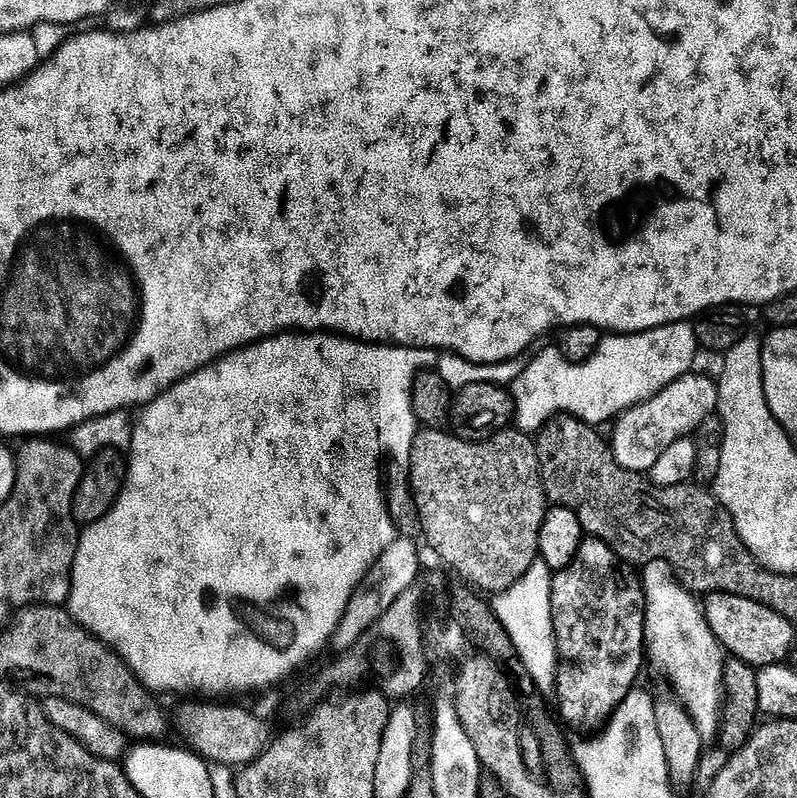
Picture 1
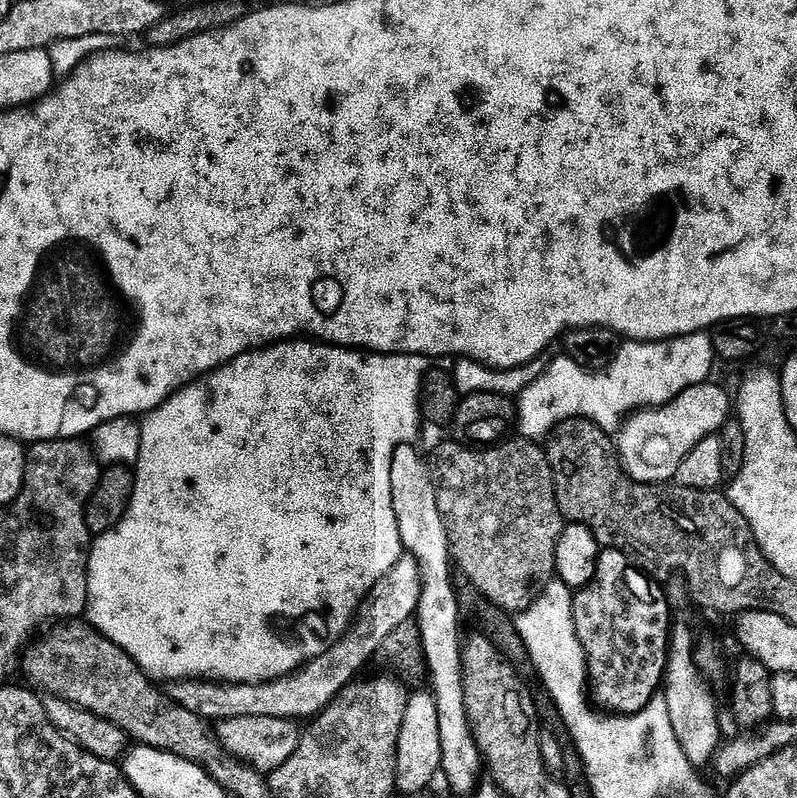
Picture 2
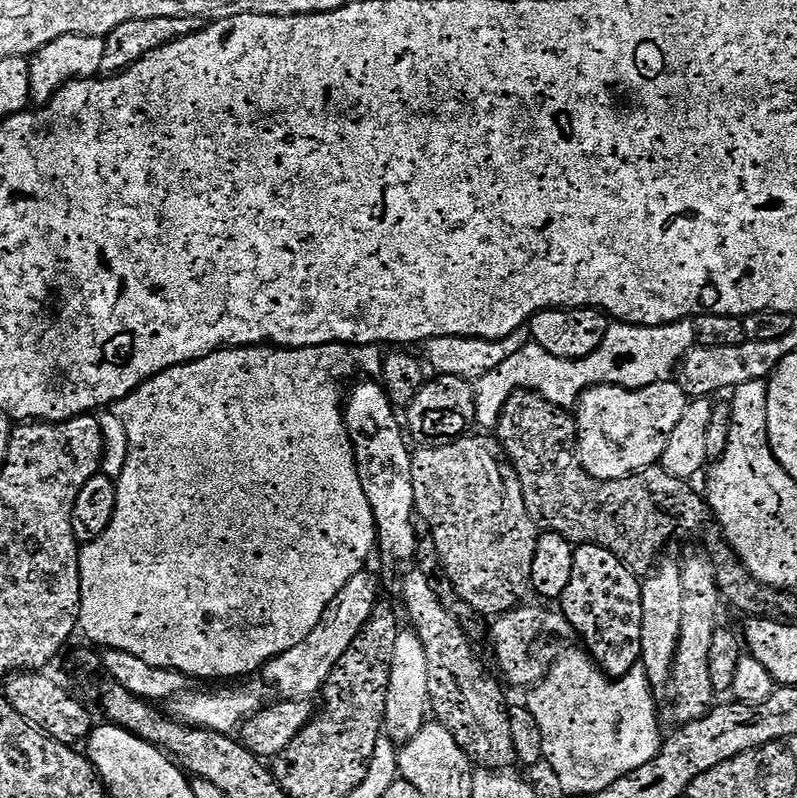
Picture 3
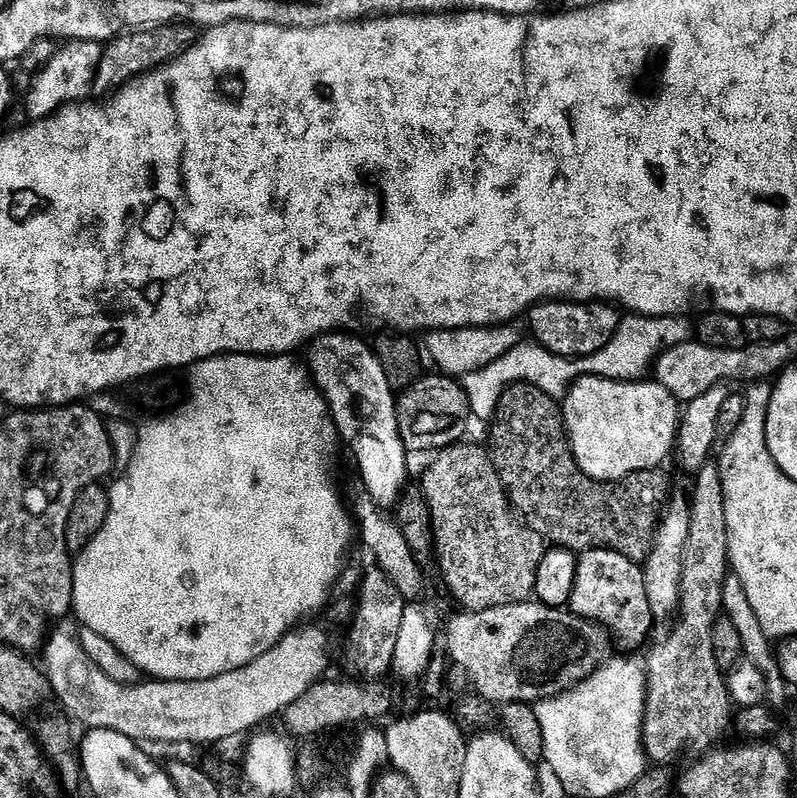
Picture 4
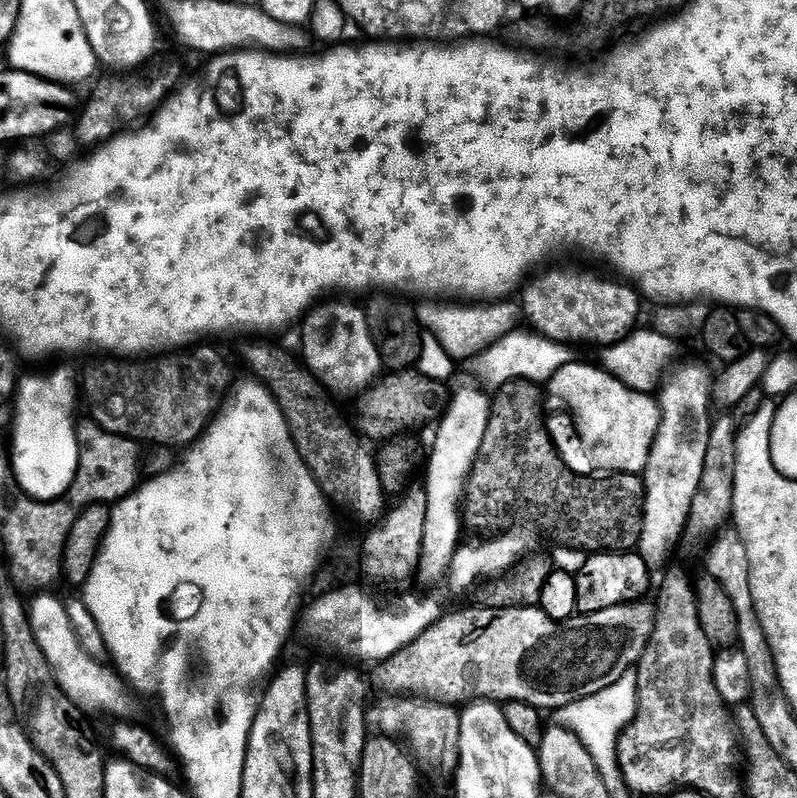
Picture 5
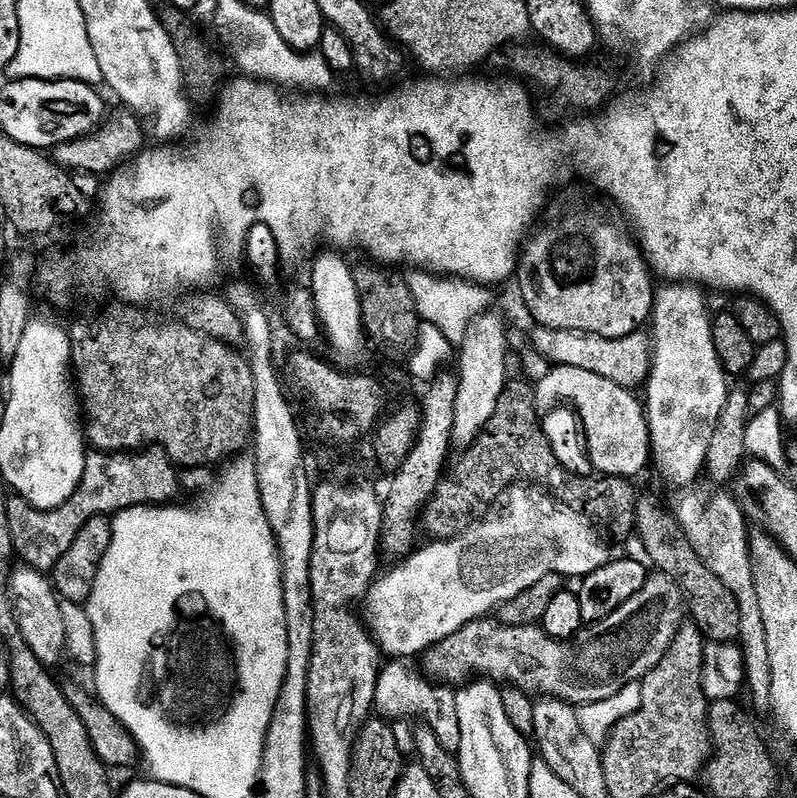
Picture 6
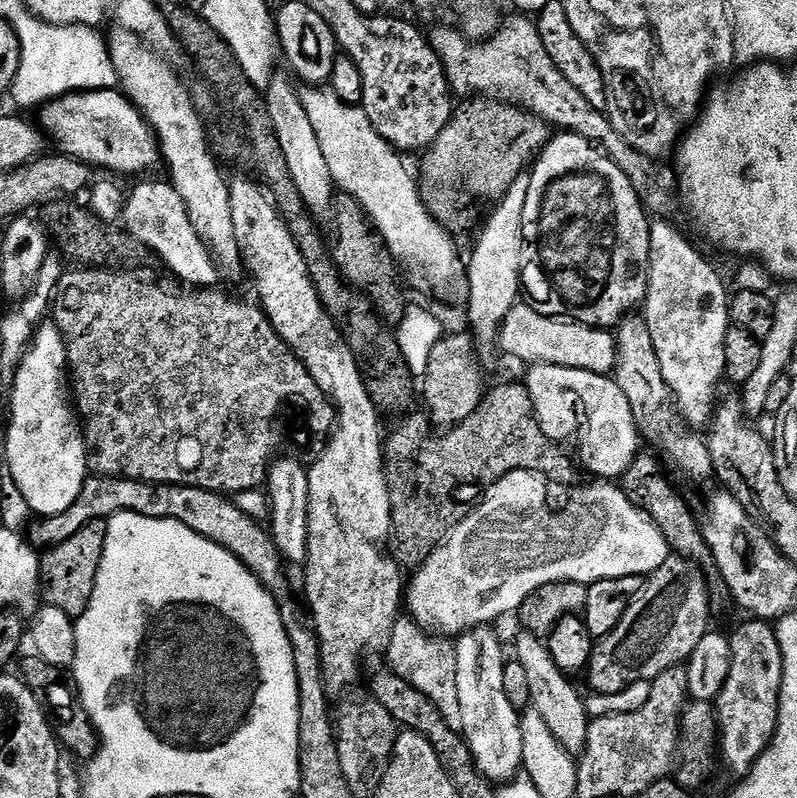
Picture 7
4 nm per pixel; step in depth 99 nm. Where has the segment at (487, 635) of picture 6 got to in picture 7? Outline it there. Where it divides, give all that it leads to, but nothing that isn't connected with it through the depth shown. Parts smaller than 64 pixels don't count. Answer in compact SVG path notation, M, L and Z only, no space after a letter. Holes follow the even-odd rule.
M669 555L660 569L647 577L630 610L622 614L622 622L595 641L586 669L591 691L602 696L618 694L634 682L651 682L666 670L681 667L710 631L708 615L713 612L703 569L685 556Z

